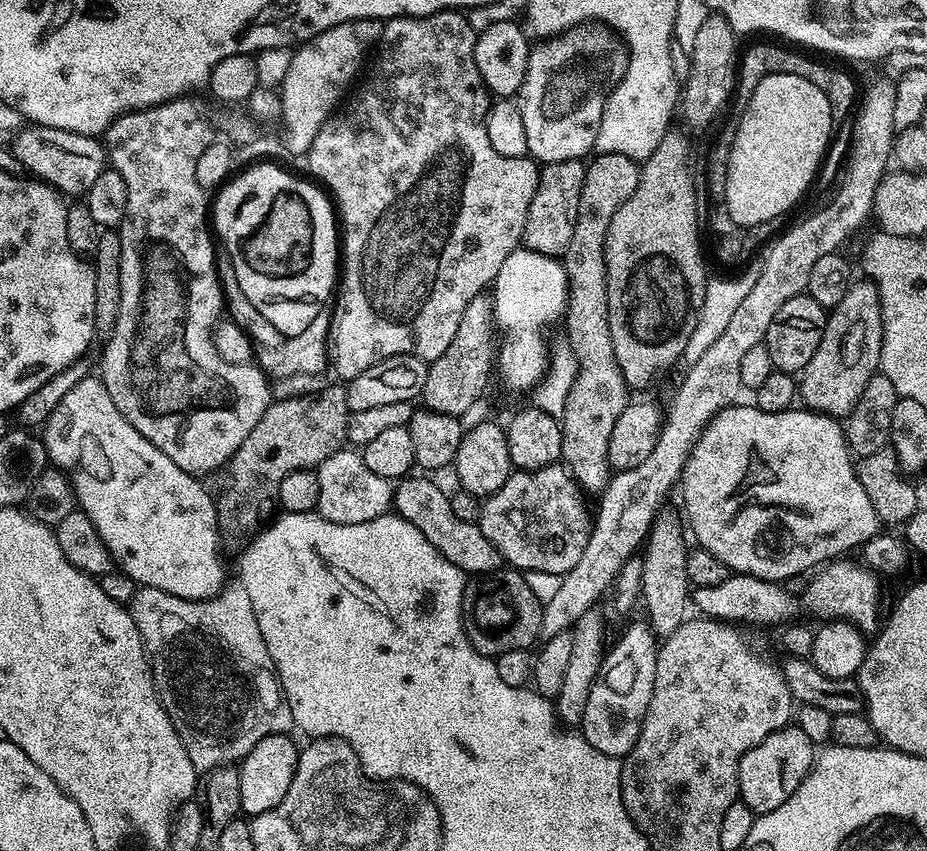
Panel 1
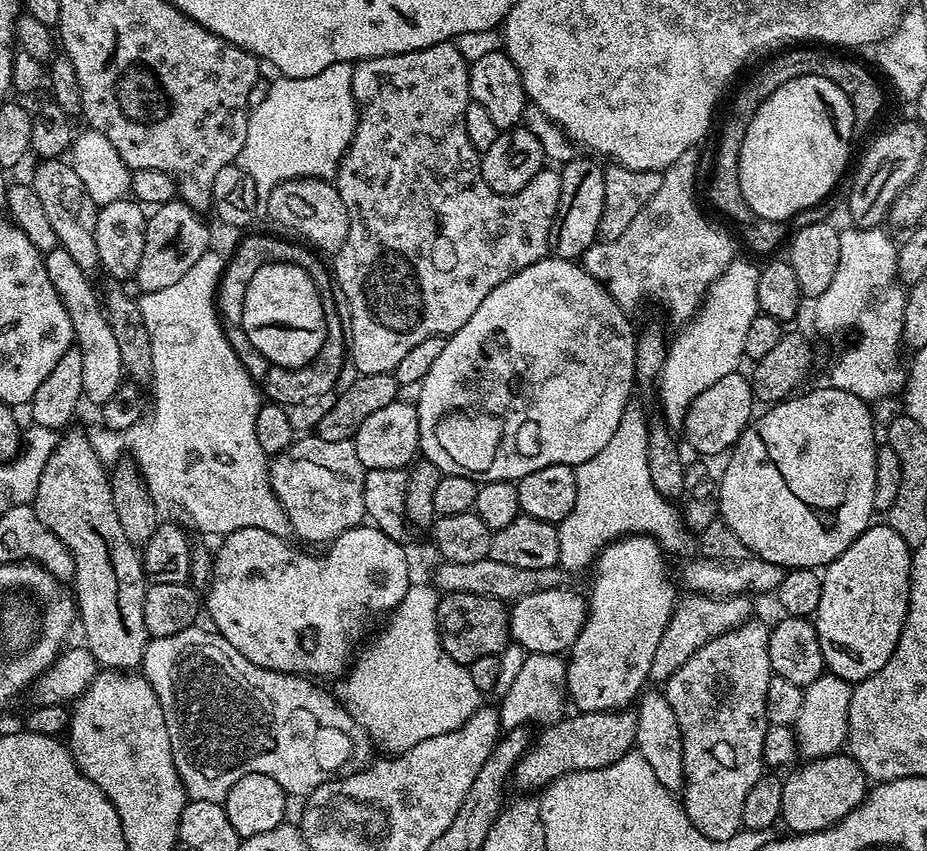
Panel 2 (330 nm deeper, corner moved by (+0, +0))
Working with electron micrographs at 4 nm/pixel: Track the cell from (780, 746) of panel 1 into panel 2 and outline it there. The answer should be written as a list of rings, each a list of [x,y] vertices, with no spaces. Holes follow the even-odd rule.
[[[847,754],[817,756],[804,762],[797,772],[791,772],[783,777],[780,820],[792,834],[823,832],[857,808],[870,791],[862,766]]]

